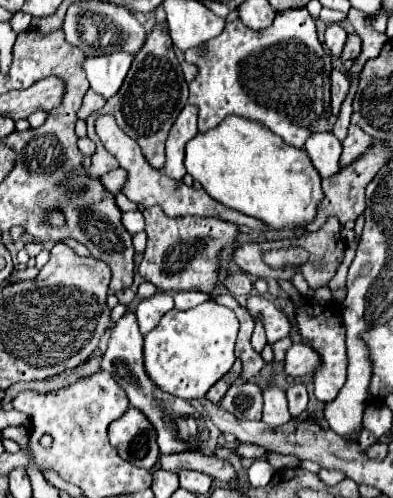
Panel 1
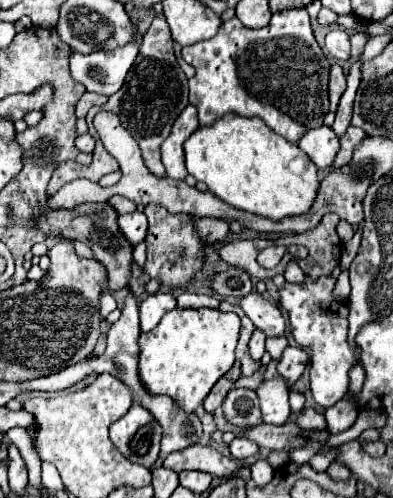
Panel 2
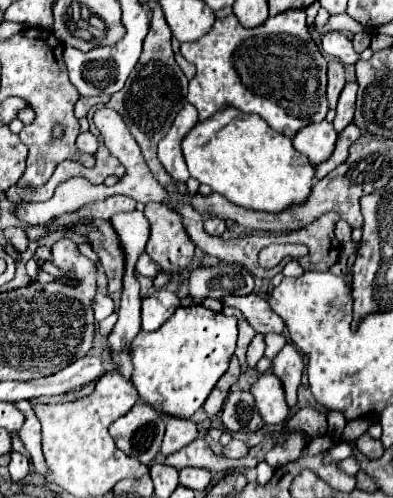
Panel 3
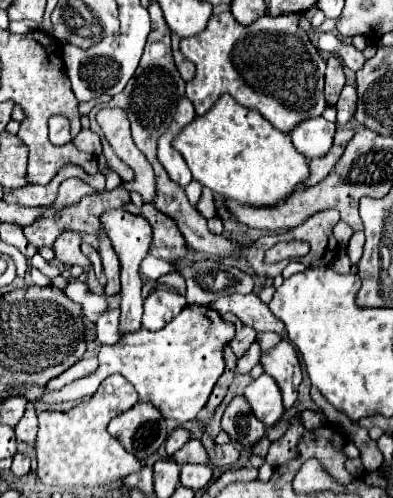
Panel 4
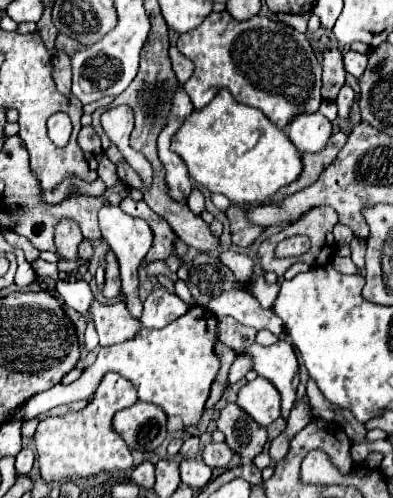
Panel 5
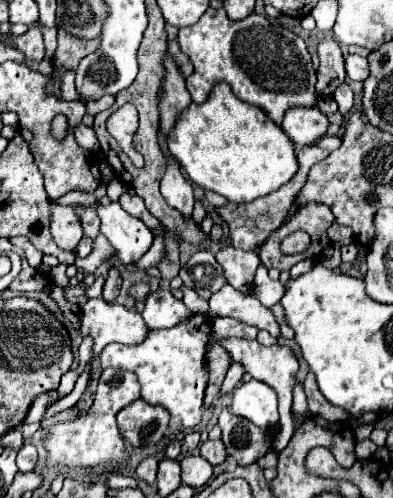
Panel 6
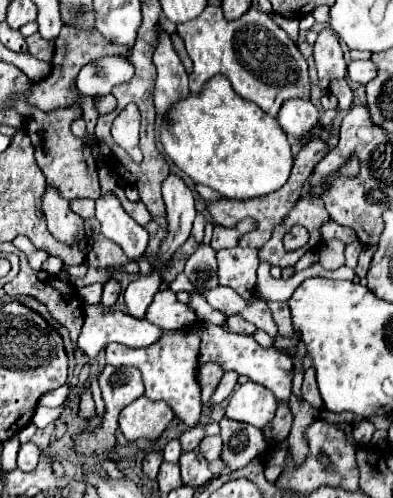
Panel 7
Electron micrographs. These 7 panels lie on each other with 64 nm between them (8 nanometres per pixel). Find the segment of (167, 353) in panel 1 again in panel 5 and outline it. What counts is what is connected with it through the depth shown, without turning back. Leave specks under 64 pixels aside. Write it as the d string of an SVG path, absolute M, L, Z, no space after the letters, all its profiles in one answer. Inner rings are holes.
M190 308L184 316L180 316L162 330L148 330L142 326L134 338L116 346L100 348L96 362L90 368L86 368L78 380L74 380L68 386L56 384L54 388L32 396L26 402L24 420L38 418L40 414L58 404L88 400L108 372L118 372L136 386L138 398L142 402L152 402L160 406L166 412L166 416L180 416L184 426L196 424L208 400L210 386L220 370L220 358L214 350L218 342L218 318L210 310L208 322L204 318L204 310L198 314L200 316L194 316L194 310Z

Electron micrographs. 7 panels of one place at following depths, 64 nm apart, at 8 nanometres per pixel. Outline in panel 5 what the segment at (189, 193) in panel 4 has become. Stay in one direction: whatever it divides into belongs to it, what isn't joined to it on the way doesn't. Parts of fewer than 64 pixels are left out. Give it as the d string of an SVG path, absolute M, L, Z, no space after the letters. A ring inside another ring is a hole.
M193 188L189 197L187 198L187 204L190 210L196 215L200 215L205 210L205 198L200 190Z

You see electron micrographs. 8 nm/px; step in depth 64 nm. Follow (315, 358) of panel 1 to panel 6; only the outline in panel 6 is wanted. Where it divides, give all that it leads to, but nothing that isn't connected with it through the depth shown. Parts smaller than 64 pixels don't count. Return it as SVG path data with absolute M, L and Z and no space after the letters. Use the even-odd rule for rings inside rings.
M212 336L212 342L220 342L232 356L232 362L240 362L244 364L246 372L256 378L256 380L262 380L266 382L270 388L276 390L278 394L278 402L280 402L280 432L278 436L274 438L274 448L278 450L284 450L288 440L292 438L294 434L294 422L292 422L292 390L296 386L296 374L298 374L298 360L294 356L294 352L290 350L290 346L286 344L276 344L276 346L262 346L258 344L256 340L216 340L216 336Z

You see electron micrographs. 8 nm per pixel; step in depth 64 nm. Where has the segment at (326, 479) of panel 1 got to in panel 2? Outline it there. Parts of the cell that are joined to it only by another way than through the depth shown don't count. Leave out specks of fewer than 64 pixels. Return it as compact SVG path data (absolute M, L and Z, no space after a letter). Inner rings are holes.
M330 464L330 468L326 470L328 472L328 476L332 478L332 480L348 480L352 474L348 472L348 468L344 468L342 464Z

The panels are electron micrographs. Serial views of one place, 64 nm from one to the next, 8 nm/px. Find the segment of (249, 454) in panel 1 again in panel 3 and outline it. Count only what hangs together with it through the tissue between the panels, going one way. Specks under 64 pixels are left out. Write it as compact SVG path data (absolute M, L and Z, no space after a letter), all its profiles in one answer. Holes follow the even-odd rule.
M234 438L228 446L224 446L224 456L228 456L228 458L242 458L242 456L248 454L248 450L250 448L242 440Z

